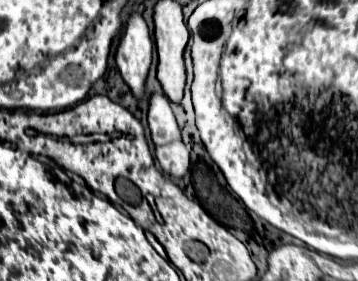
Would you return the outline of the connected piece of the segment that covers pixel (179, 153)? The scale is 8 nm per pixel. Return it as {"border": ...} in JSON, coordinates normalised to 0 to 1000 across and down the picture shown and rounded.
{"border":[[[475,505],[436,520],[436,562],[453,605],[475,626],[514,626],[531,605],[531,548],[508,505]]]}

